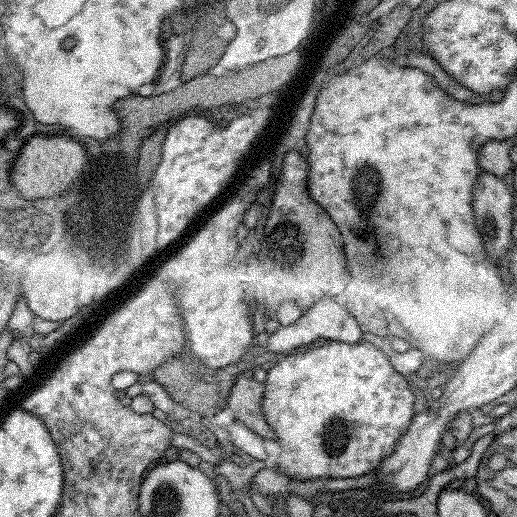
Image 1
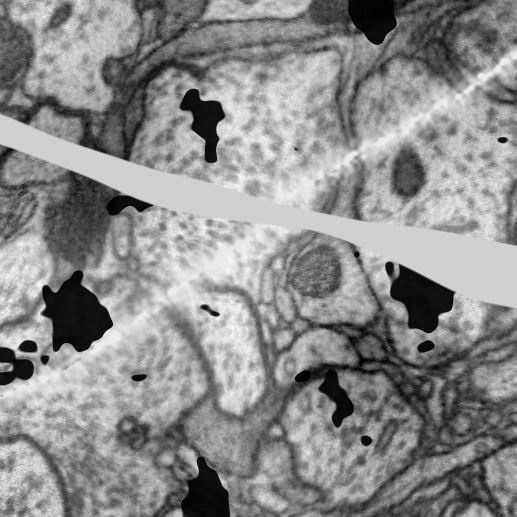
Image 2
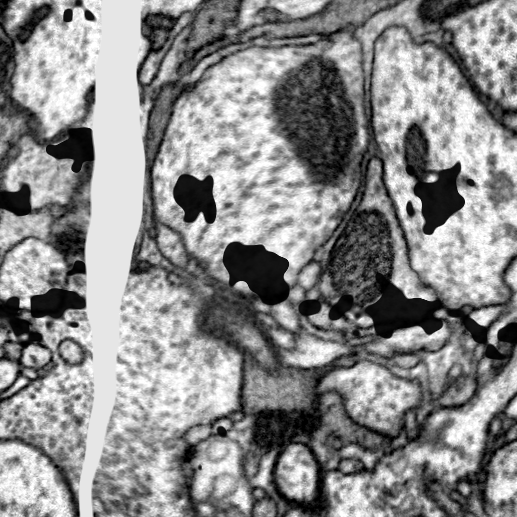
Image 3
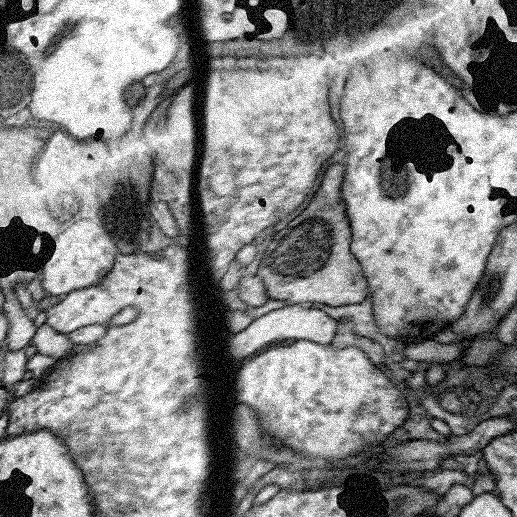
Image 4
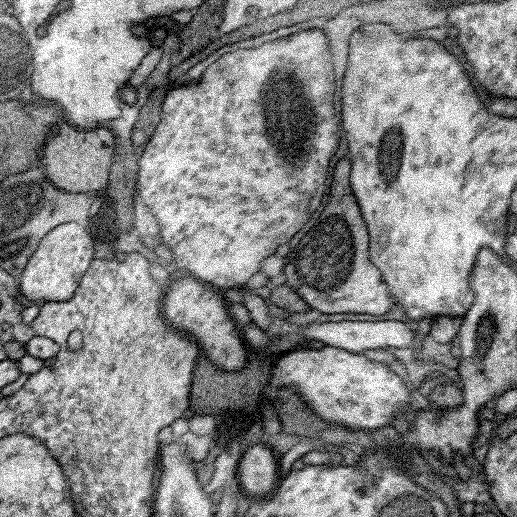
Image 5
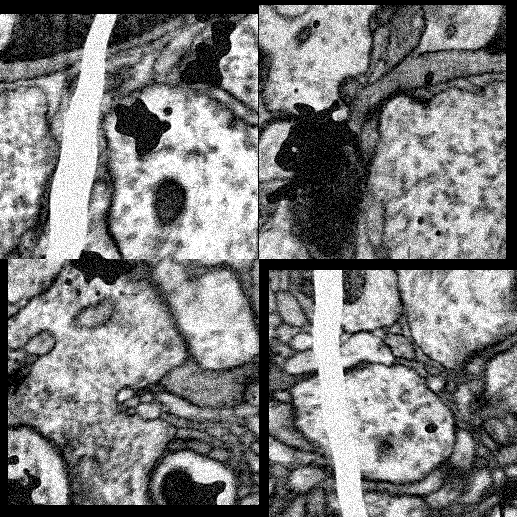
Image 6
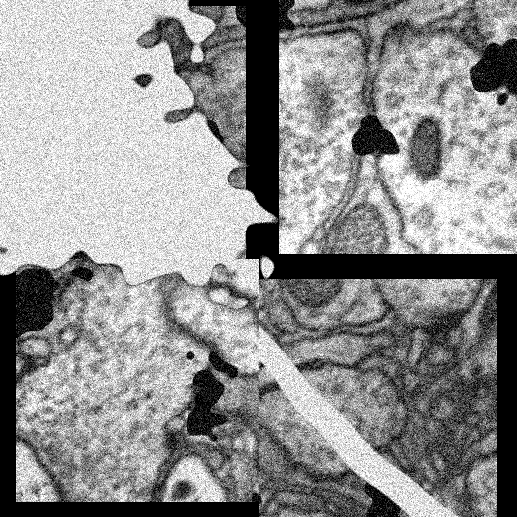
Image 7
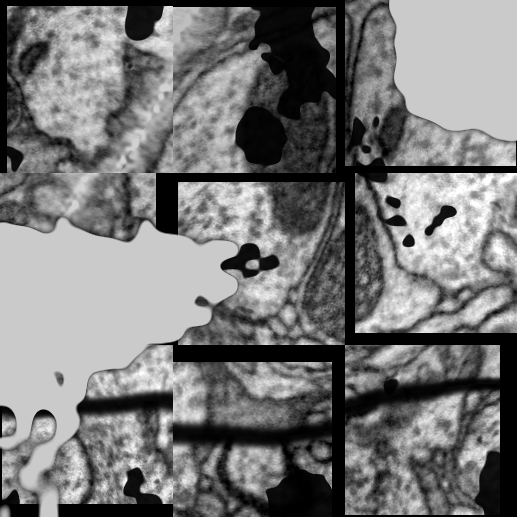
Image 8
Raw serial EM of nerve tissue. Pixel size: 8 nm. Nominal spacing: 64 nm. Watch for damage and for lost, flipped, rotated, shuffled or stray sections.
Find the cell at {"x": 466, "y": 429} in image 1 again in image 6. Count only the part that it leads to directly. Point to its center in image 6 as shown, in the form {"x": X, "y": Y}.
{"x": 496, "y": 429}

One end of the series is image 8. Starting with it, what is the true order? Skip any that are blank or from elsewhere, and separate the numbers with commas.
8, 3, 5, 7, 4, 2, 6, 1

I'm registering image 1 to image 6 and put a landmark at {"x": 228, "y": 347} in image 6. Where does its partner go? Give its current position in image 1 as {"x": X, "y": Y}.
{"x": 224, "y": 343}

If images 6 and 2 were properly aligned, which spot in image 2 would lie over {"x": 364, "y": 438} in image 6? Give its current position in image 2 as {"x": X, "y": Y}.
{"x": 331, "y": 477}

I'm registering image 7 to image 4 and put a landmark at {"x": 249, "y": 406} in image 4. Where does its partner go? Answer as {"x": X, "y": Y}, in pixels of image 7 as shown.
{"x": 259, "y": 432}

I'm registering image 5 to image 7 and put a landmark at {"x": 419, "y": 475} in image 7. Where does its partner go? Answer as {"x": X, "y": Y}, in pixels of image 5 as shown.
{"x": 435, "y": 457}

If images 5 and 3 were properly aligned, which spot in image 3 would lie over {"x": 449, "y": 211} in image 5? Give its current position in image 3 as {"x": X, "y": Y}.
{"x": 486, "y": 222}

